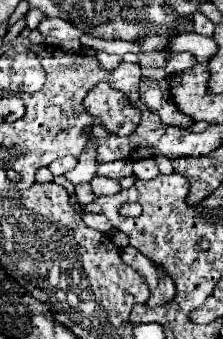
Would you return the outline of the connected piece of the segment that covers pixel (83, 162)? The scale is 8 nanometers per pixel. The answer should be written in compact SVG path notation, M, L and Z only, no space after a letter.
M88 142L86 148L84 148L84 152L78 158L78 166L74 170L70 170L66 174L66 178L72 184L90 182L96 176L96 168L98 168L98 162L96 162L96 144L94 142Z

